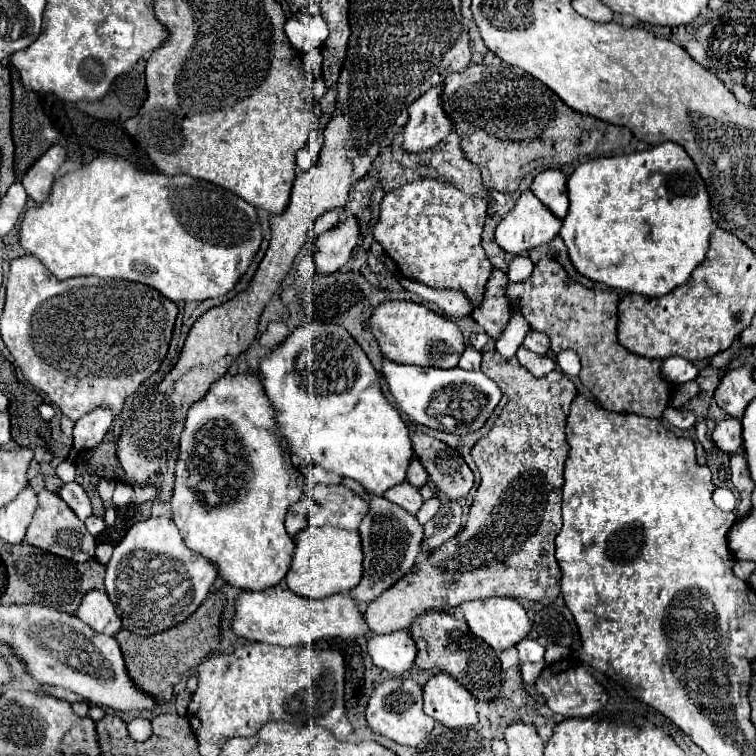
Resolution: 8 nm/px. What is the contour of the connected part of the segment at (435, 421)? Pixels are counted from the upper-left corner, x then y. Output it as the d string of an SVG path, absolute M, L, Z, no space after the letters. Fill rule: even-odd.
M383 358L381 372L395 402L411 420L447 434L461 436L479 430L501 400L499 386L483 372L467 372L463 368L423 368L411 364L397 364L387 358Z

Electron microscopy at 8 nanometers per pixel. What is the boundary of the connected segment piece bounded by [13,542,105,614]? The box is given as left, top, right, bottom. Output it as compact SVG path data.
M19 542L13 546L13 560L17 560L17 576L25 576L33 588L37 588L37 604L55 608L59 612L69 614L69 600L83 598L89 590L103 590L103 578L105 578L105 566L99 564L95 558L77 564L71 560L63 560L55 554L43 552L27 542Z

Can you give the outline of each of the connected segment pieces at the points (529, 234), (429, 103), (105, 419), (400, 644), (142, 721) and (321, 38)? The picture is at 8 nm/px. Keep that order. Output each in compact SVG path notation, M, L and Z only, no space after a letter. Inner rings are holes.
M525 190L517 200L517 204L513 206L513 210L497 226L495 240L505 252L511 252L513 256L517 256L553 240L559 234L559 230L561 230L561 220L549 208L545 208L545 204L539 202L539 198L533 196L531 190Z
M443 84L433 86L411 104L403 136L403 148L407 152L421 152L435 146L451 132L453 122L441 108L441 90Z
M95 408L93 412L81 416L73 428L73 446L77 450L95 448L103 440L113 418L115 414L109 408Z
M409 630L373 636L369 640L367 650L377 668L393 674L403 674L405 670L409 670L417 654L417 648Z
M133 718L127 724L127 728L129 728L129 734L131 734L133 740L143 742L143 740L147 740L151 736L151 722L147 718Z
M315 4L307 6L301 12L301 20L297 22L299 24L289 24L289 30L285 30L289 42L297 52L309 52L313 48L319 48L325 42L329 30Z

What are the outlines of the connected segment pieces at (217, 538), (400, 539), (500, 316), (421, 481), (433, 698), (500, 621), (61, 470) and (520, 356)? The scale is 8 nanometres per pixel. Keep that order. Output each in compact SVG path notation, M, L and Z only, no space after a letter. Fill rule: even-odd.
M225 374L203 400L187 412L185 430L179 442L175 488L171 498L173 522L177 524L187 548L215 560L219 576L239 590L265 590L277 586L293 558L295 542L285 530L287 508L303 498L305 478L291 464L289 444L277 432L277 416L259 374Z
M343 478L343 484L351 488L357 496L361 496L367 504L369 510L363 516L359 524L359 534L361 534L361 544L363 544L363 578L361 582L349 592L349 596L361 604L369 604L375 600L383 590L393 586L401 576L405 576L413 564L415 558L421 552L421 542L423 542L423 526L417 522L415 516L405 512L403 508L387 508L387 502L375 502L371 494L355 480Z
M493 268L485 300L481 302L481 308L473 310L473 320L493 338L497 340L507 322L509 322L509 304L505 300L505 286L507 286L507 274L499 268Z
M417 458L411 460L409 472L407 472L407 482L409 482L411 486L415 486L417 490L421 490L421 488L427 484L427 472L425 472L425 468L419 464Z
M437 672L423 686L423 712L447 728L467 728L477 724L475 698L443 672Z
M479 598L461 604L461 610L465 614L465 622L471 628L471 632L481 640L485 640L497 652L515 646L531 630L531 620L527 616L527 610L515 598Z
M63 460L57 468L55 468L57 476L63 480L63 482L73 482L75 480L75 464L71 460Z
M521 346L521 348L517 350L517 360L519 360L521 366L527 368L533 376L545 376L545 374L549 374L551 370L555 370L553 358L549 358L549 356L539 356L539 354L527 350L525 346Z

